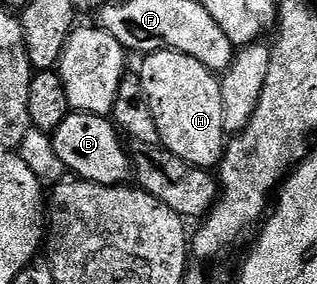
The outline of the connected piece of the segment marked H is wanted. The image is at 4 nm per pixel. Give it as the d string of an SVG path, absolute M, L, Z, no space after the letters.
M162 50L150 52L142 60L139 79L158 127L161 147L197 168L216 169L227 143L220 79L203 62L187 54Z

